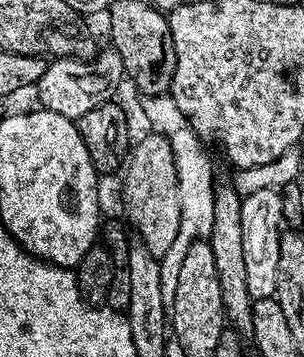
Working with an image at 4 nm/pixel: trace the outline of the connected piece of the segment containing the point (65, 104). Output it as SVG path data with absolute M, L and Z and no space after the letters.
M105 48L100 54L100 70L95 70L82 58L57 58L49 61L48 67L43 67L40 81L35 83L34 91L40 97L39 105L50 112L58 112L58 116L66 116L79 120L90 112L90 108L98 108L103 102L113 97L112 89L125 77L124 65L118 52Z

